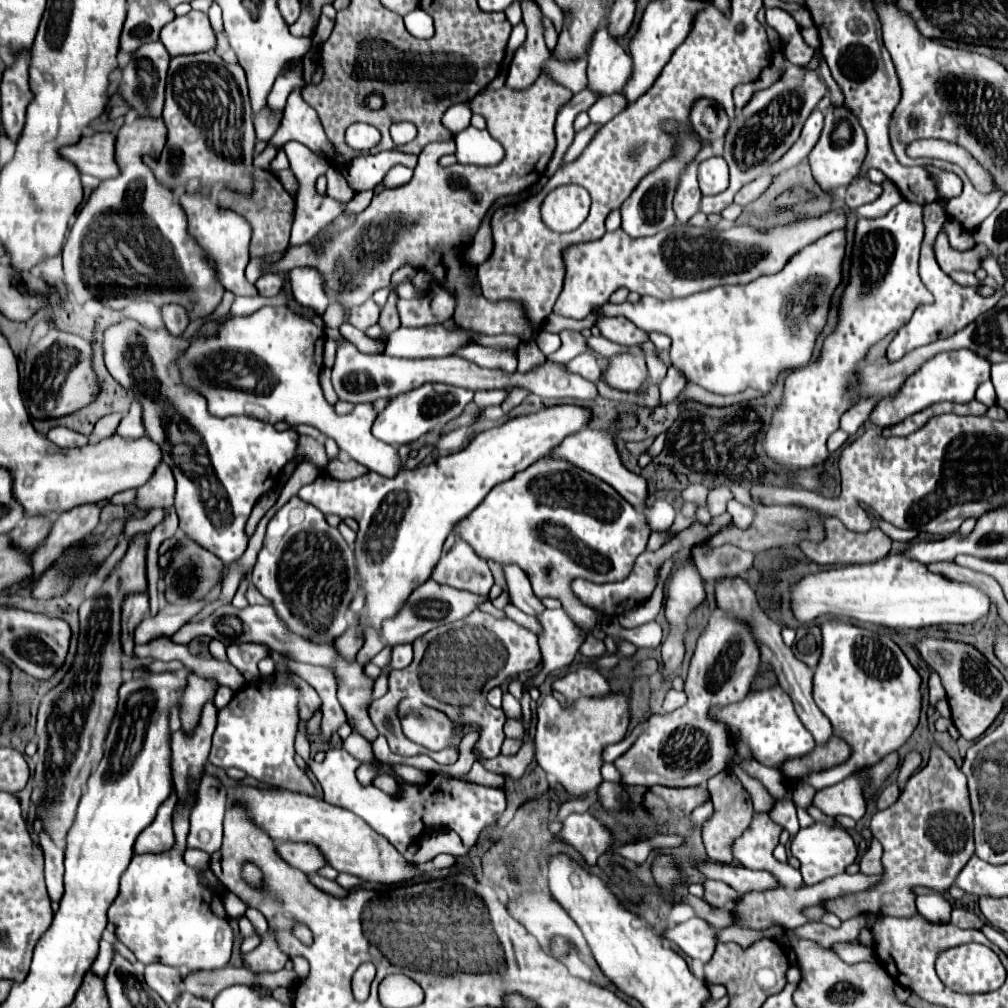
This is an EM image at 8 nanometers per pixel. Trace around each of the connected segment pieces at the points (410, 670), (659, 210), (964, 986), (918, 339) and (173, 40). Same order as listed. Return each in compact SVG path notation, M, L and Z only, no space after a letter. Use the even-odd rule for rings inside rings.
M472 611L466 619L432 629L430 633L416 639L414 661L406 669L390 673L388 693L382 699L372 701L368 705L368 715L372 717L372 723L376 725L378 733L388 739L392 753L402 757L424 753L424 755L430 755L440 765L452 765L452 761L458 759L456 747L430 751L430 749L424 749L422 745L408 741L406 735L402 733L396 705L400 705L404 697L414 695L422 699L424 705L436 707L442 713L446 713L458 725L478 725L480 737L478 737L478 743L474 745L474 751L478 751L480 757L496 757L500 755L500 747L504 741L502 727L506 717L502 709L494 709L492 705L488 705L486 695L492 687L500 687L504 681L514 679L518 673L536 669L540 663L542 663L542 653L538 647L538 637L530 629L514 623L512 619L496 619L488 613ZM436 697L460 697L462 705L448 705L438 701ZM384 717L392 721L394 733L390 733L384 727Z
M666 123L664 125L668 131L676 133L678 137L678 143L680 143L680 149L676 153L674 159L666 161L660 165L660 169L652 171L650 175L646 175L638 187L634 189L634 193L628 197L628 201L624 203L624 207L620 209L622 213L622 229L632 237L648 237L648 235L656 235L668 227L672 227L676 223L676 217L674 217L674 211L672 211L672 195L674 195L674 187L678 183L678 175L680 171L696 157L696 153L700 151L698 149L698 143L692 141L692 137L676 123Z
M966 943L960 947L952 947L946 953L938 955L936 973L946 987L950 987L956 993L968 993L968 995L996 991L998 987L1002 987L1006 979L1006 969L1000 963L998 955L990 947L980 945L980 943Z
M932 203L932 205L924 205L924 225L926 225L926 237L924 237L924 245L922 245L922 255L920 255L920 279L922 283L926 285L926 289L934 295L934 301L932 303L926 303L926 305L920 305L912 319L900 327L900 331L896 333L894 341L890 343L888 347L888 361L894 363L898 361L900 357L904 357L906 353L910 353L912 349L916 347L922 347L922 345L928 345L936 339L942 339L942 337L948 337L950 333L956 333L960 329L964 329L968 323L972 323L978 315L986 313L990 307L986 305L984 297L980 297L976 293L976 287L962 287L958 283L954 283L942 269L940 265L936 263L934 259L934 251L932 251L932 243L936 239L936 235L940 233L940 227L944 225L946 221L946 213L942 209L942 205L938 203Z
M190 11L188 15L176 17L168 25L164 25L160 41L172 57L212 51L216 45L216 37L210 27L208 15L200 11Z

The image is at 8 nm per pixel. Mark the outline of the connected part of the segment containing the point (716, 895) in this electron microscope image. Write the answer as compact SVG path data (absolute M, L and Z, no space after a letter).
M710 879L704 881L704 899L712 907L724 907L728 901L736 901L736 897L738 897L738 893L724 883L710 881Z

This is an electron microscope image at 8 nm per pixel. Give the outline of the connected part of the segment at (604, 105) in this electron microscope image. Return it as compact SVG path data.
M608 95L608 97L600 97L590 109L588 109L588 117L592 123L604 125L608 123L612 117L616 117L616 113L620 113L626 107L626 101L622 95Z

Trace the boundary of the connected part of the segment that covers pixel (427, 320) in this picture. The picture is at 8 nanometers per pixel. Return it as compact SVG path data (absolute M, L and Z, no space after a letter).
M450 293L428 295L422 301L398 299L396 311L402 327L426 327L432 323L444 323L454 315L456 301Z

